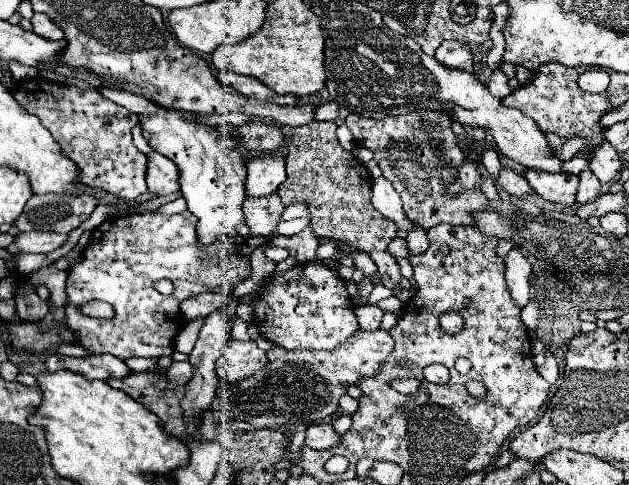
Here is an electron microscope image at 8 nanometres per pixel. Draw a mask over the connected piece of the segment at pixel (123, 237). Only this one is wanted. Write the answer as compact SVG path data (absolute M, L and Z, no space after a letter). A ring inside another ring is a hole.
M183 211L179 215L161 215L161 213L145 213L145 215L125 215L115 217L109 221L103 221L95 233L93 241L85 249L85 257L81 263L73 265L69 269L67 279L67 325L71 331L79 333L79 343L83 347L89 347L93 353L111 353L119 359L129 357L153 357L159 359L163 355L173 353L173 343L177 333L183 329L185 321L179 313L179 303L183 299L189 299L191 295L207 291L207 285L231 285L245 277L249 277L251 269L247 267L247 257L235 255L235 257L219 257L219 265L215 269L203 269L199 265L199 245L197 245L197 219ZM161 279L169 279L173 283L171 295L161 295L155 289L155 283ZM85 301L105 301L111 303L115 309L113 319L95 319L81 313L81 305Z

